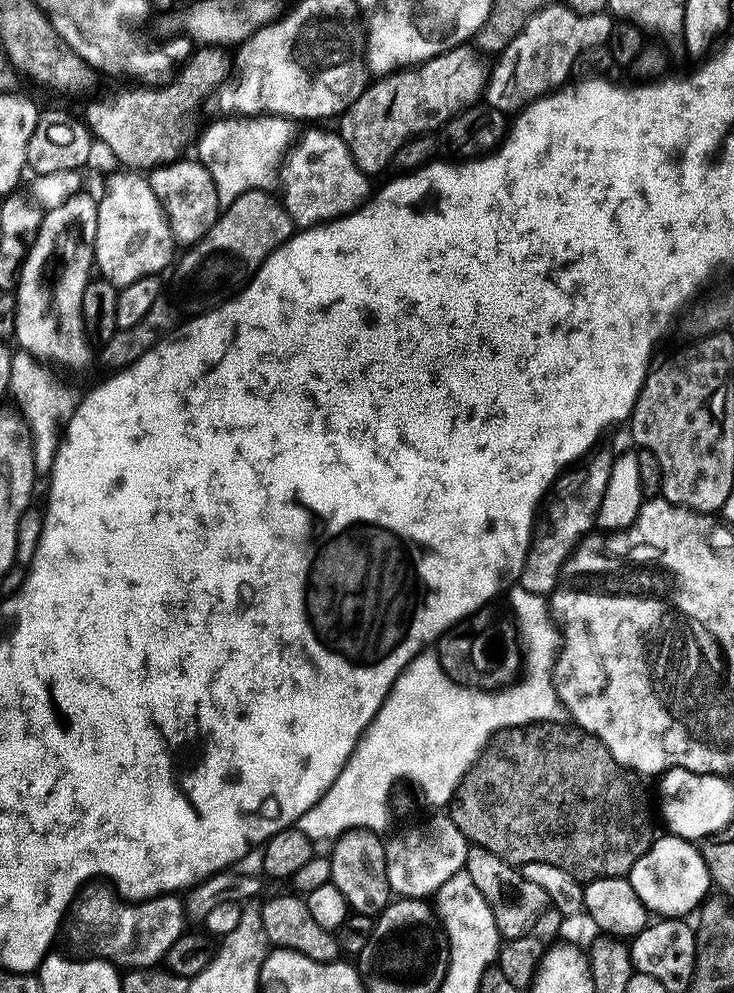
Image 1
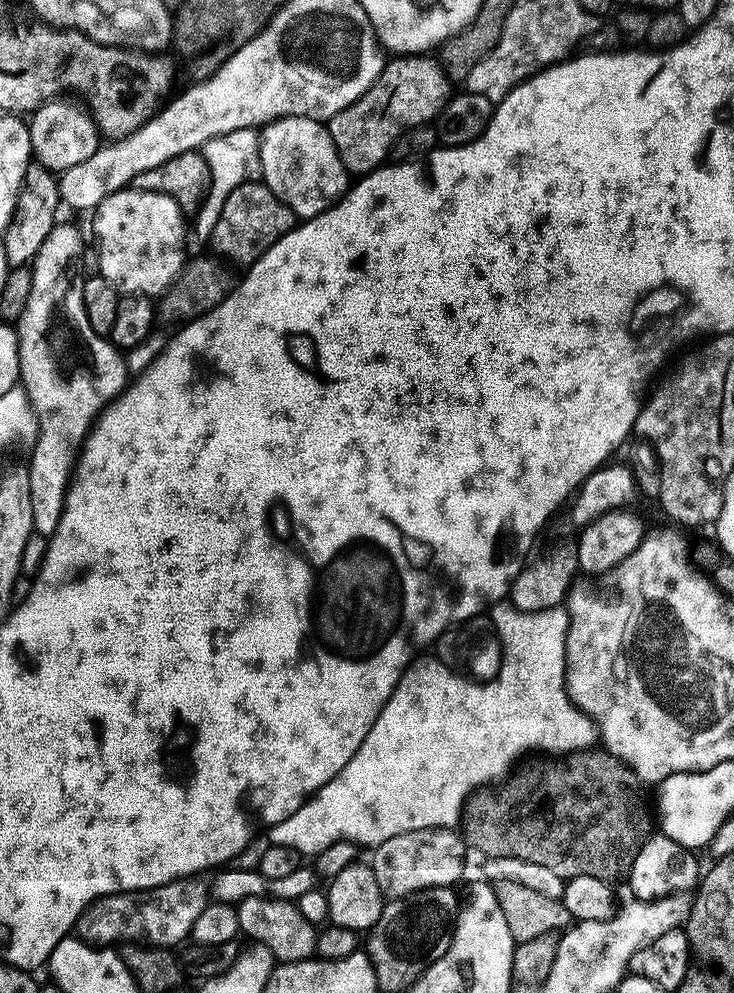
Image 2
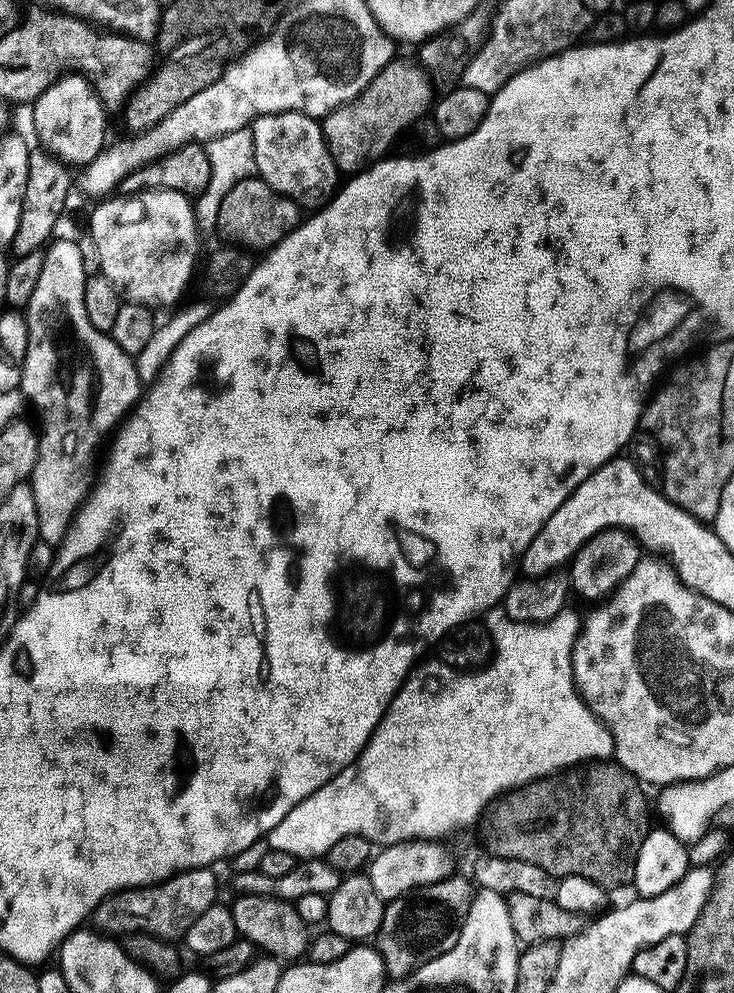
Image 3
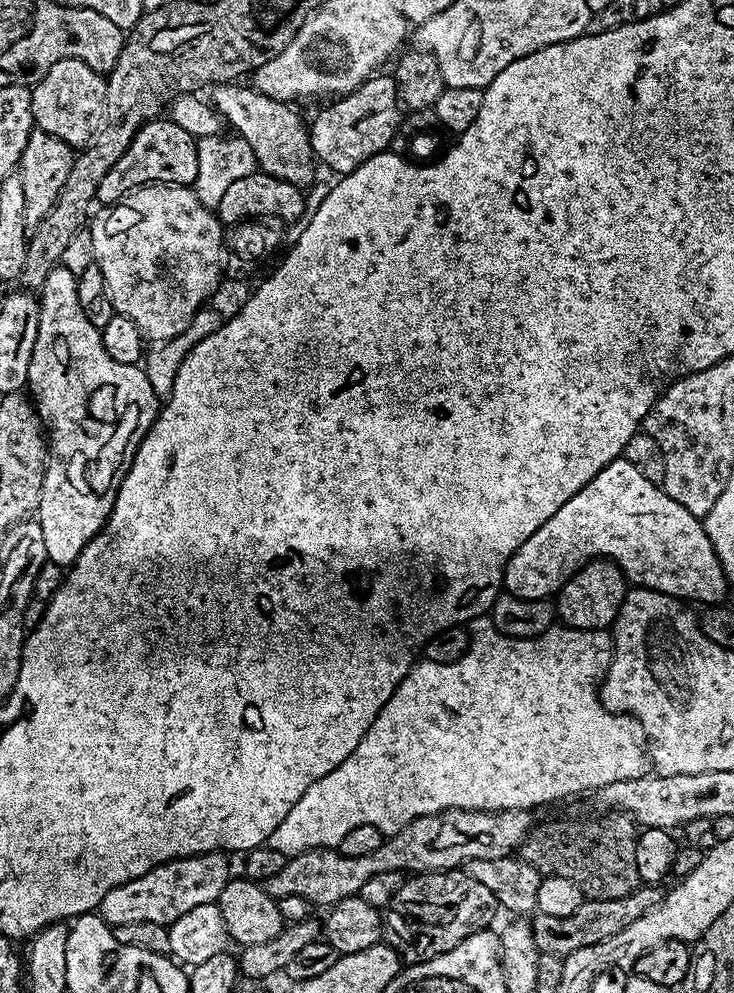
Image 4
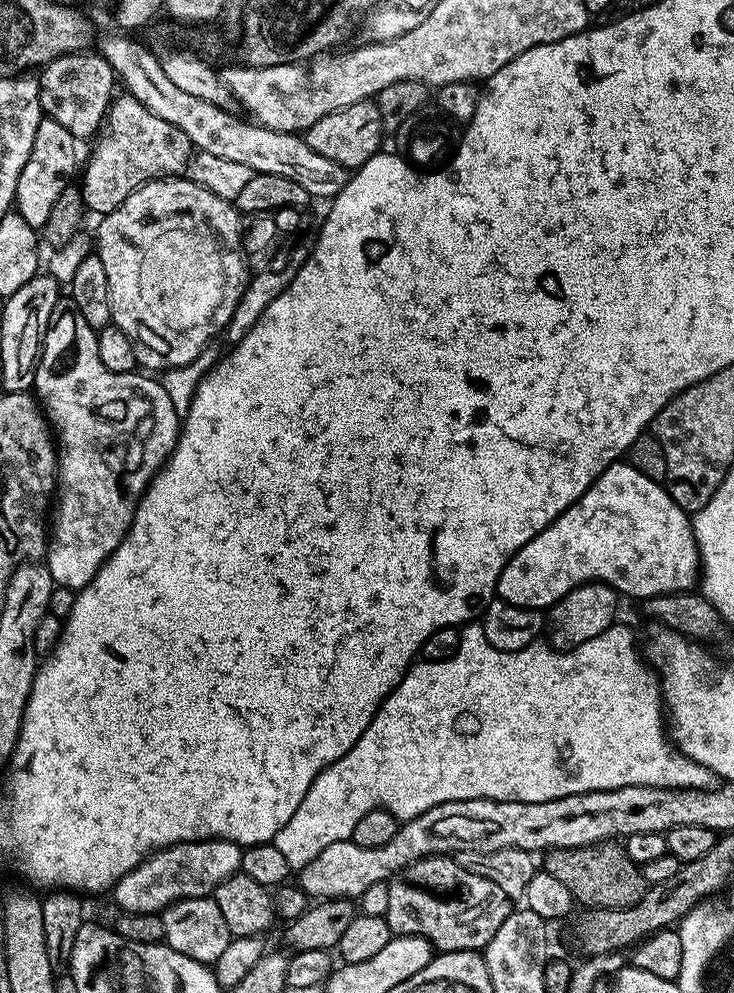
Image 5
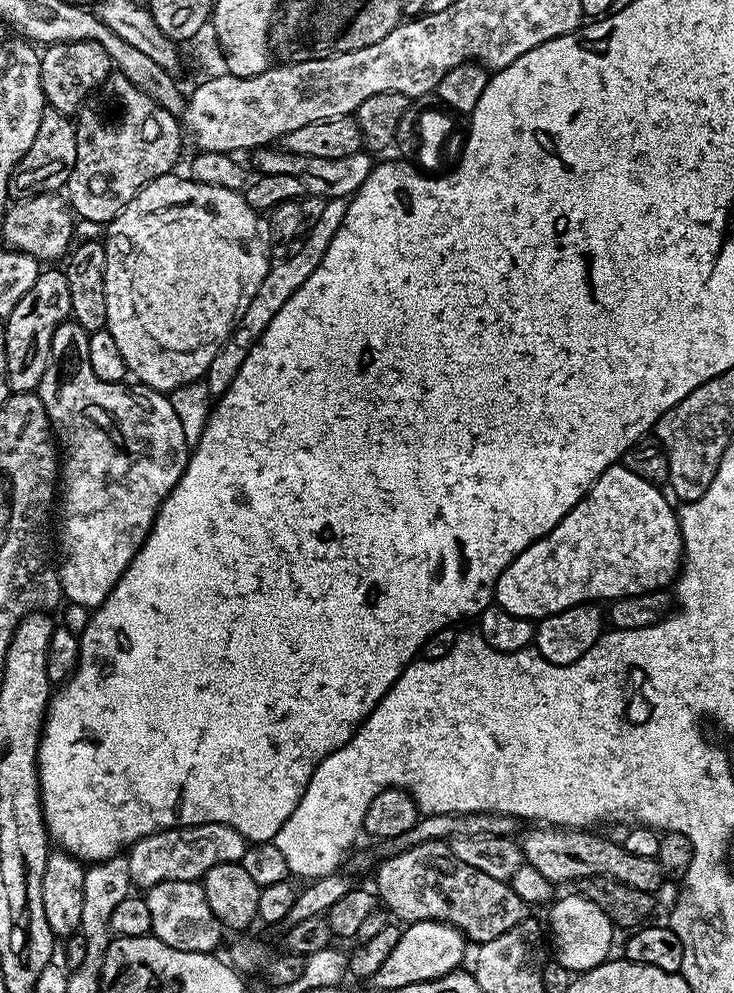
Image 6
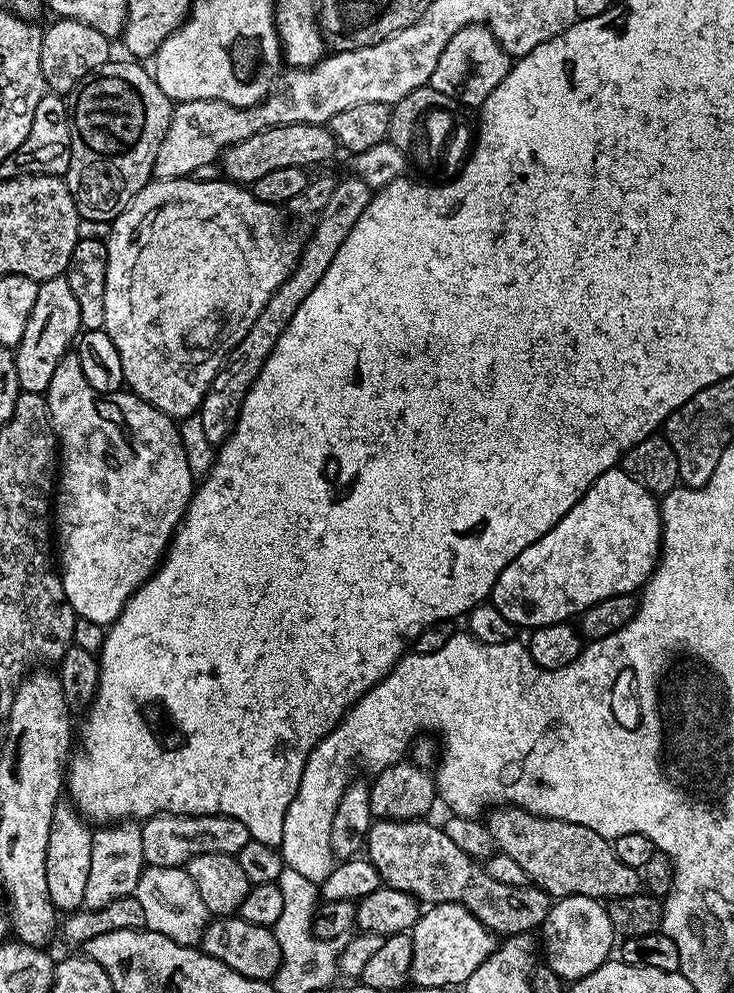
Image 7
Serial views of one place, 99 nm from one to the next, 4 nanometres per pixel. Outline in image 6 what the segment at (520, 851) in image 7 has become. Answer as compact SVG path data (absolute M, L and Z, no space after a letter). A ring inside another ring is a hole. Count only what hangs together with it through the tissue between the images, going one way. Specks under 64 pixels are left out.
M532 826L519 841L527 864L534 866L552 885L568 884L571 880L583 882L592 876L609 876L619 884L630 886L634 890L657 893L666 877L657 859L638 858L630 854L623 843L607 840L604 836L595 836L592 830L573 830L563 826Z

